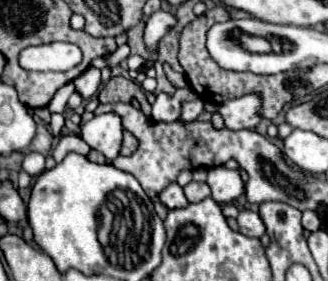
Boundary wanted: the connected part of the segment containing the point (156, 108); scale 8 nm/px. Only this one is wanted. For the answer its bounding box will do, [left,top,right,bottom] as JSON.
[153,89,195,123]

